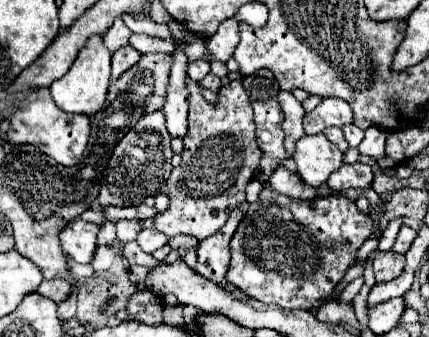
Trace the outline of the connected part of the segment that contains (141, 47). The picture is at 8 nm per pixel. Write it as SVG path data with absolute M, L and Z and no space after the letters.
M131 35L129 41L131 47L135 47L139 53L171 53L175 49L173 43L167 43L163 39L157 37L149 37L149 35Z

